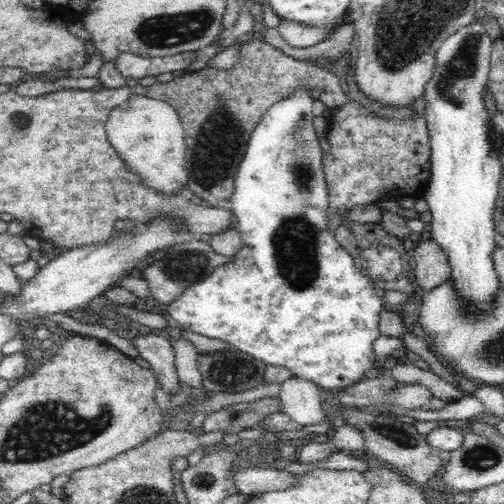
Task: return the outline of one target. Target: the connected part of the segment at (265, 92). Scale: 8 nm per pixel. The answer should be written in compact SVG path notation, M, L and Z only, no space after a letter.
M258 35L253 41L245 43L240 48L238 64L232 70L213 70L202 68L192 73L180 73L175 80L168 83L158 81L147 89L147 96L153 99L160 99L162 102L170 103L177 111L185 134L185 169L188 173L188 180L182 186L183 192L196 195L203 200L205 206L220 206L220 202L231 200L235 191L235 176L246 153L251 132L259 123L259 120L266 114L266 111L282 98L297 93L300 89L306 89L308 93L318 88L332 88L332 106L338 106L342 98L346 98L336 82L336 76L330 72L312 66L308 60L300 61L284 54L280 49L275 49L266 43Z

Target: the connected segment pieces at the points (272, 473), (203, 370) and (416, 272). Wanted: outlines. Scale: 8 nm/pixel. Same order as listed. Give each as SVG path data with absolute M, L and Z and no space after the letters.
M259 466L242 470L236 474L237 492L245 496L254 496L259 493L285 490L295 484L294 475L284 472L284 469L274 470Z
M234 348L200 354L197 358L197 368L202 377L200 393L208 390L239 393L256 388L261 384L265 366L265 362Z
M422 240L411 252L414 267L410 276L422 292L432 291L445 284L451 276L450 263L443 248L434 240Z

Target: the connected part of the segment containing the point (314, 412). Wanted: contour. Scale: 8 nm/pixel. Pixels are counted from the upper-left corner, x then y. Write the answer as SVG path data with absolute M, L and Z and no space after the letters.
M293 375L281 382L278 397L283 412L294 422L306 426L318 424L324 419L320 405L322 393L323 390L315 382Z

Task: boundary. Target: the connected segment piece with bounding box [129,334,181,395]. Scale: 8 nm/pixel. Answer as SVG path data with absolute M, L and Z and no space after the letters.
M137 334L129 342L136 348L137 356L141 356L150 364L150 369L158 376L157 380L162 389L170 395L176 394L181 380L174 366L172 343L165 337L153 334Z

